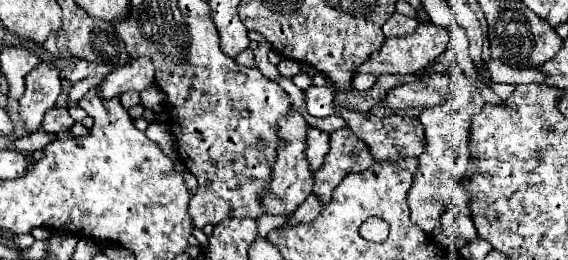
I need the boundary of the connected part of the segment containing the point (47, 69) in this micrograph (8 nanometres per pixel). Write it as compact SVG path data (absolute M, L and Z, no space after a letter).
M42 62L26 76L26 92L20 98L18 114L28 134L40 130L44 112L54 106L60 90L62 90L60 76L52 64Z

